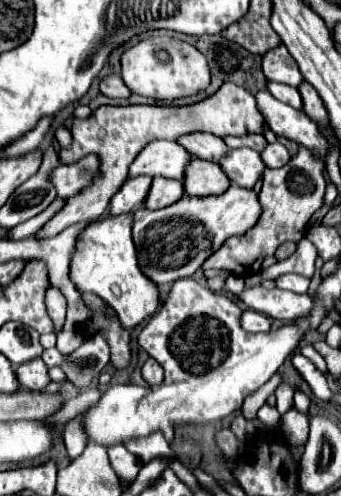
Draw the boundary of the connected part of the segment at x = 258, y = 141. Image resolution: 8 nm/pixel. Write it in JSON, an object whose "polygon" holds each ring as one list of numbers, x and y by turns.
{"polygon":[[241,135,241,137,225,137,223,139,231,149,237,147,251,147,257,151,263,151,267,147,267,139,263,135]]}

